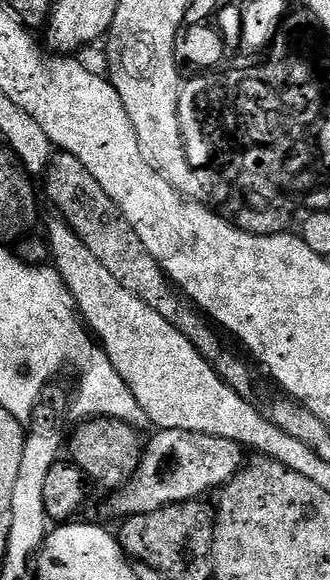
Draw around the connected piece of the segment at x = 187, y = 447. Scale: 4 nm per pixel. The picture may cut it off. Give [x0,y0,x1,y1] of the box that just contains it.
[109,429,244,515]

